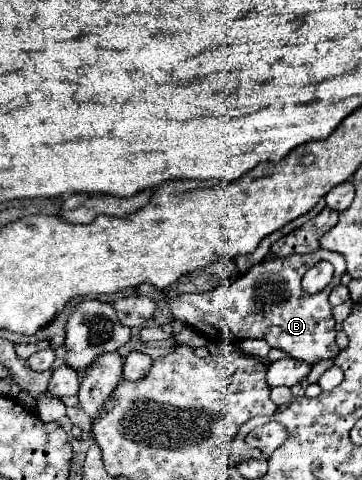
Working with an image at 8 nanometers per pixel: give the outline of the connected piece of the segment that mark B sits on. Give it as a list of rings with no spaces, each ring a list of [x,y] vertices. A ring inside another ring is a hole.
[[[319,249],[315,253],[309,253],[309,255],[287,255],[283,259],[273,259],[269,267],[251,267],[243,277],[239,277],[233,285],[229,287],[219,287],[219,289],[213,289],[209,293],[201,293],[201,295],[179,295],[171,301],[171,311],[173,311],[173,317],[187,323],[189,327],[201,331],[204,335],[209,337],[215,342],[237,342],[239,339],[265,339],[271,347],[277,347],[277,349],[283,349],[287,355],[295,357],[295,359],[301,359],[309,365],[317,363],[319,359],[327,359],[327,357],[335,357],[339,353],[339,347],[335,343],[335,320],[332,316],[332,309],[329,302],[329,291],[332,290],[332,285],[325,287],[321,293],[315,293],[315,295],[307,295],[303,293],[301,289],[301,277],[305,275],[305,271],[315,265],[317,261],[321,259],[327,259],[329,263],[333,263],[335,267],[335,277],[333,277],[333,283],[341,283],[341,275],[345,273],[345,257],[343,255],[337,255],[337,251],[325,251],[325,249]]]

